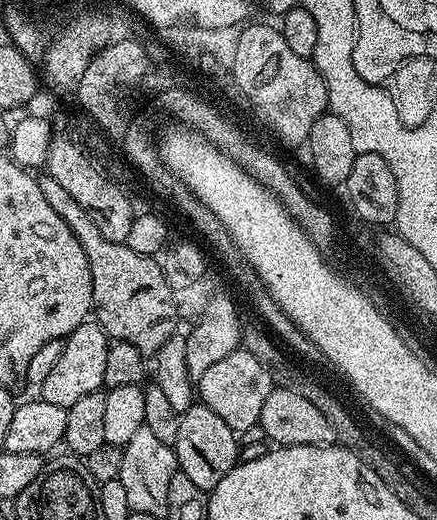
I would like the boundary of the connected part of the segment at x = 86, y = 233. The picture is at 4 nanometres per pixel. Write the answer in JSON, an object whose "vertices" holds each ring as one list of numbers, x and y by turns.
{"vertices":[[39,176,38,186,40,191,44,191,44,199,48,199,52,211,56,211,56,215,60,215,64,223,68,223,72,235,80,239,80,247,84,247,84,255,88,255,88,267,92,271,93,312,96,314,98,324,106,332,106,336,114,341,132,343,132,347,136,347,144,355,157,354,158,349,164,347,164,343,168,343,168,339,179,328,178,305,174,302,176,293,171,289,161,264,153,256,132,251,121,241,104,239,104,235,100,235,100,227,96,227,90,214,84,211,84,207,80,207,80,203,76,203,76,199,72,199,72,195,68,195,68,191,64,191,64,187,60,187,55,177]]}

